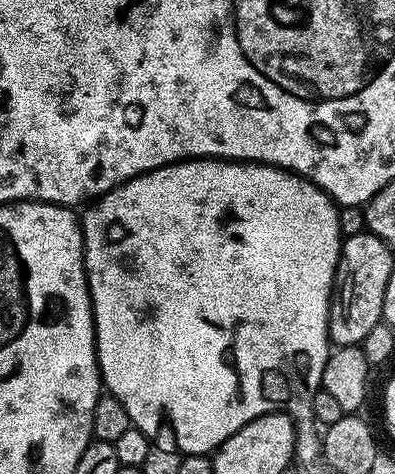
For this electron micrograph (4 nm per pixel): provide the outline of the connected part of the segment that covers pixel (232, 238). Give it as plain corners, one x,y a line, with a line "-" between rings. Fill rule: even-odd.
181,159
179,163
171,163
165,167
142,173
133,179
127,179
113,191
107,191
105,195
99,196
88,209
89,211
82,215
84,268
88,278
88,292
92,298
92,316
96,326
96,360
100,366
103,390
109,395
118,397
118,401
122,401
122,409
126,409
126,413
130,413
130,421
133,427
150,437
159,436
156,434
159,433
160,426
164,423
165,415
168,418
169,425
173,427
170,431
171,436
184,455
208,455
215,451
217,447
221,447
234,433
238,433
238,429
242,429
242,425
246,425
263,415
269,415
271,412
268,407
292,407
292,411
296,411
296,407
304,407
304,403
308,403
308,399
314,401
312,389
321,390
322,373
330,354
328,310
332,304
332,282
336,276
336,266
340,260
342,246
342,236
338,225
340,213
337,204
333,203
331,197
322,188
314,185
310,180
302,178
301,175
295,175
293,171
284,171
281,167
270,166
269,163
246,163
234,159

